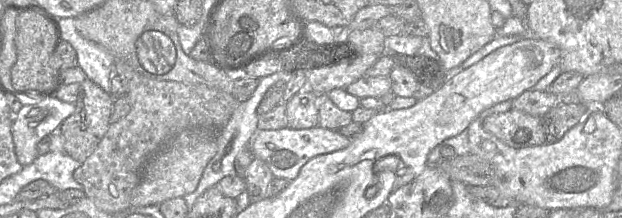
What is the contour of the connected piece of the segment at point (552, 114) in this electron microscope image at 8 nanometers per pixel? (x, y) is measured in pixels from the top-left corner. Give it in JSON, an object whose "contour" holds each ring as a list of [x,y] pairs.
{"contour":[[[582,103],[559,104],[541,117],[546,143],[558,142],[589,112]]]}

